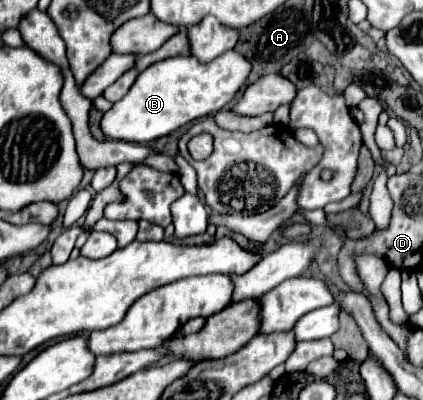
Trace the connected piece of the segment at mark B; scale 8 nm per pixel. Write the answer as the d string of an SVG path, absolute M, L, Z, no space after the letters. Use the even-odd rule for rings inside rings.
M226 51L210 63L198 63L194 57L164 59L136 77L130 91L102 115L100 129L110 139L130 143L154 141L194 119L222 109L226 103L230 103L248 75L250 63L236 51Z

